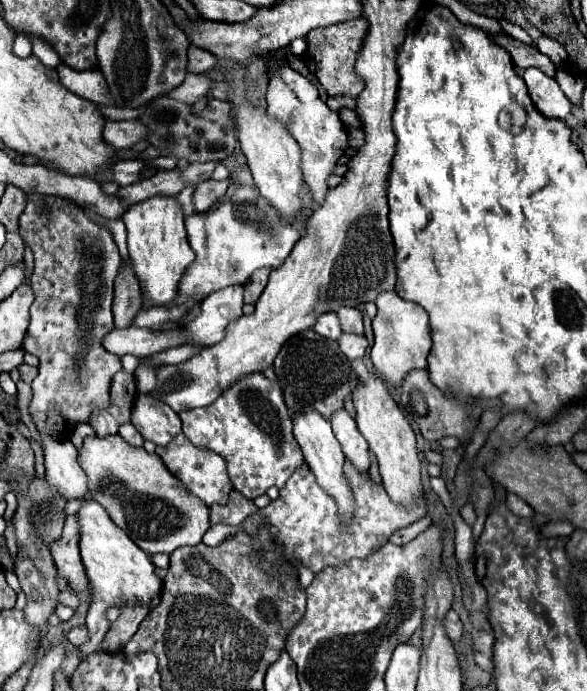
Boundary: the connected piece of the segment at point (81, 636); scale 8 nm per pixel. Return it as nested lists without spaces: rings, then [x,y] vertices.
[[[73,627],[73,629],[67,633],[67,639],[69,639],[71,645],[79,647],[81,643],[87,641],[87,629],[85,629],[85,627]]]

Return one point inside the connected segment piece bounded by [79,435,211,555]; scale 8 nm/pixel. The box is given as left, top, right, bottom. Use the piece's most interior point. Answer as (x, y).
(144, 499)

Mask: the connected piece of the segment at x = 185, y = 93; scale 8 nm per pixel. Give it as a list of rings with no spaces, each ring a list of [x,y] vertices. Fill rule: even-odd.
[[[187,75],[183,85],[177,87],[177,91],[171,91],[171,97],[179,99],[179,101],[189,101],[189,103],[195,103],[199,97],[209,95],[209,89],[211,89],[211,81],[205,77],[205,75]]]

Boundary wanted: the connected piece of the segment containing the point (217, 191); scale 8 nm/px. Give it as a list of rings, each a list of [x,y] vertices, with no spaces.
[[[203,181],[195,187],[195,193],[193,193],[193,207],[197,213],[203,213],[207,211],[221,195],[225,195],[227,191],[227,181]]]

